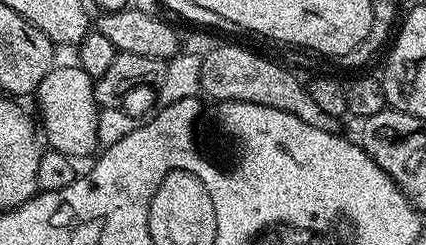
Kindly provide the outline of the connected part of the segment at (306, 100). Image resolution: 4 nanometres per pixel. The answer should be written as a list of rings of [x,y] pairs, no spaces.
[[[225,43],[204,52],[201,61],[201,91],[216,101],[251,101],[251,105],[271,105],[271,109],[283,109],[283,113],[295,113],[299,121],[315,125],[315,129],[333,131],[335,119],[319,109],[311,97],[308,86],[300,83],[285,67],[280,67],[265,55],[256,55],[245,47],[232,47]]]

